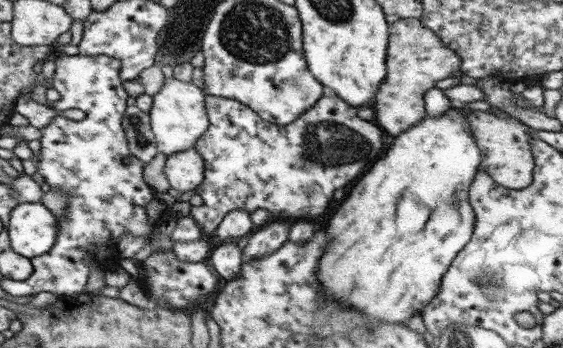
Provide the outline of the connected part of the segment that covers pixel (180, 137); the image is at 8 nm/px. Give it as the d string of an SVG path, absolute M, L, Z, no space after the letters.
M174 77L163 79L161 88L152 96L152 103L147 112L157 153L168 157L170 154L183 152L191 148L205 132L208 118L204 107L204 95L202 90L191 82L179 81Z

